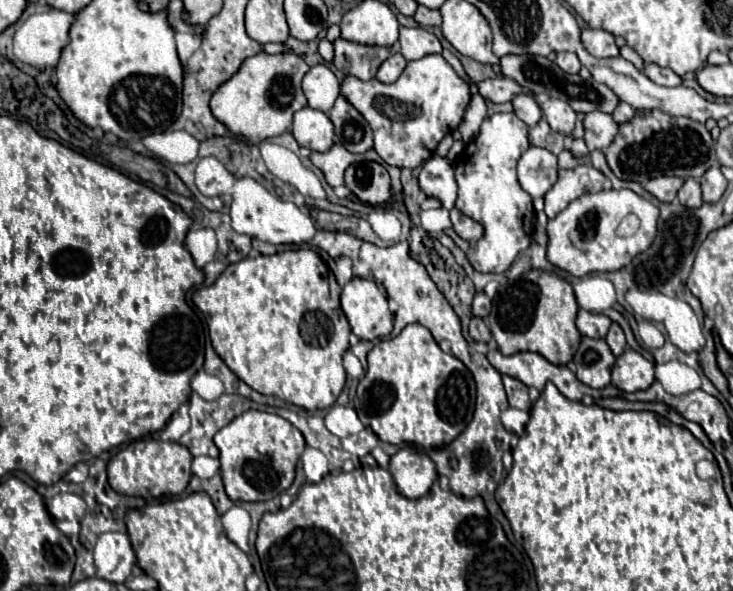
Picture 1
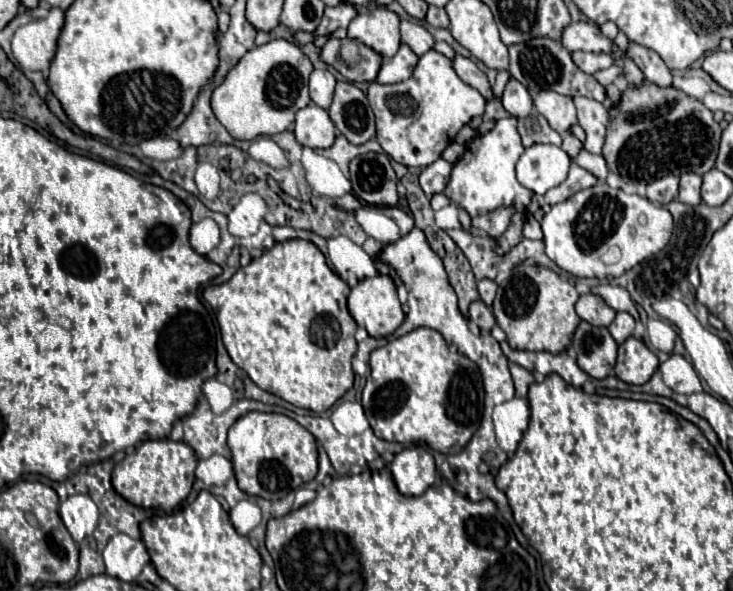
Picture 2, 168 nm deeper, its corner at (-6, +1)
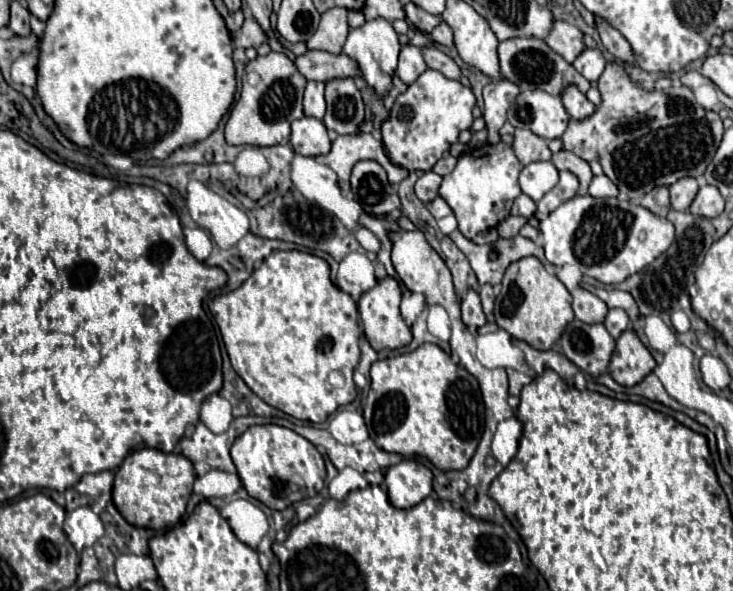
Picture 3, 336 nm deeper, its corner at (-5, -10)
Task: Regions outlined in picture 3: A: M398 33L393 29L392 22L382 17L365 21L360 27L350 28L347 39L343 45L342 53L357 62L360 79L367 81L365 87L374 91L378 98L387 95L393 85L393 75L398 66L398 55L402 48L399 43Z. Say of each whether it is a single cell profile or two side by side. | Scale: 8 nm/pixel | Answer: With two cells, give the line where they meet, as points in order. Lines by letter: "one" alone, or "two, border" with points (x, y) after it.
A: one

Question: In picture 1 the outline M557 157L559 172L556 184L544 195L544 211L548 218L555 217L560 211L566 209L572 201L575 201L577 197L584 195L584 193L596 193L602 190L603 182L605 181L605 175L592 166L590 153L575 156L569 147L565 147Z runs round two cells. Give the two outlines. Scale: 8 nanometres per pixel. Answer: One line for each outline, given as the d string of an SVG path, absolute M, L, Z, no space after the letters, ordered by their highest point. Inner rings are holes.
M565 147L558 154L559 169L573 169L580 164L591 164L591 154L587 153L582 156L575 156L569 147Z
M580 164L573 169L559 169L556 184L544 195L544 211L548 218L555 217L560 211L566 209L572 201L584 193L596 193L603 188L605 175L595 169L592 164Z

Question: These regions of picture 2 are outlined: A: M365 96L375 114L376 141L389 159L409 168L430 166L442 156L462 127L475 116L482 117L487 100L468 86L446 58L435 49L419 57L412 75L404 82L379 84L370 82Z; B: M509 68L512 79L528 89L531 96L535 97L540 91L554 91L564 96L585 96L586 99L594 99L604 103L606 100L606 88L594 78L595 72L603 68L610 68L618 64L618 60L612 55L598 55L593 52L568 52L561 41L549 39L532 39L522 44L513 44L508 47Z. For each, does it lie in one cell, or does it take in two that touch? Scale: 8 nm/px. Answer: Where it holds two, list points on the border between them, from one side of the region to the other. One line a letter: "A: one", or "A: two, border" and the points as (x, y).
A: one
B: two, border (571, 53), (571, 59), (583, 71), (592, 75)

